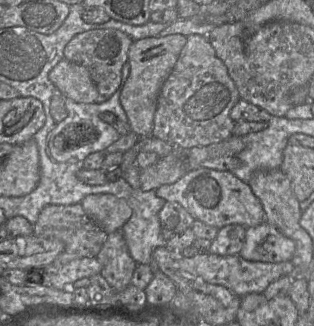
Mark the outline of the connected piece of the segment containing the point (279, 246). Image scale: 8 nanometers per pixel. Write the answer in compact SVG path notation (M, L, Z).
M267 222L246 228L239 255L247 261L279 263L291 261L295 243Z

